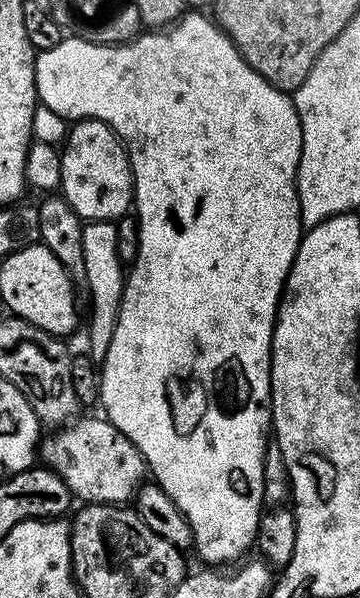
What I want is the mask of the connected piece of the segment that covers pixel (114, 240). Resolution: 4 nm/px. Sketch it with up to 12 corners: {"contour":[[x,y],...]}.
{"contour":[[115,222],[81,236],[91,293],[91,362],[102,367],[123,299]]}

